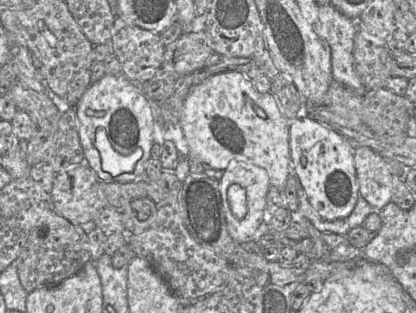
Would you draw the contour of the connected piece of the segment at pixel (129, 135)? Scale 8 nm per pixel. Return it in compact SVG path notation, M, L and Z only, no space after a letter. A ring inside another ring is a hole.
M105 74L87 88L75 108L85 164L95 172L99 180L119 183L147 180L144 178L145 167L151 157L150 151L154 144L153 130L157 117L156 109L142 90L123 74Z

